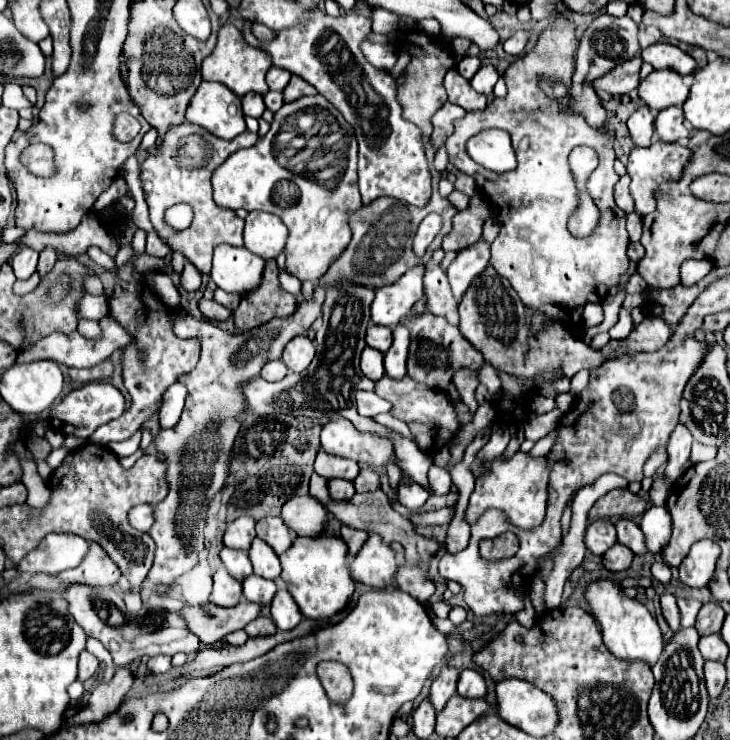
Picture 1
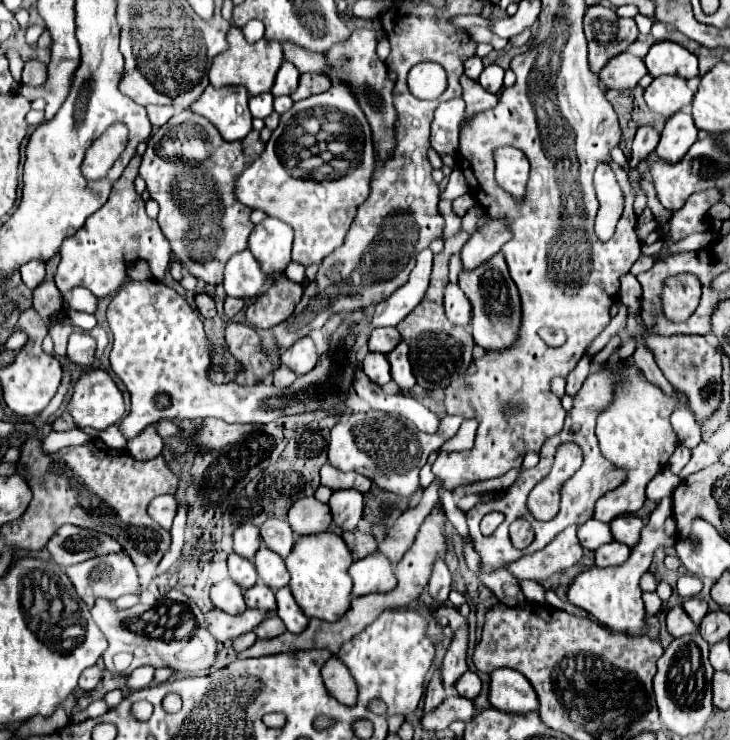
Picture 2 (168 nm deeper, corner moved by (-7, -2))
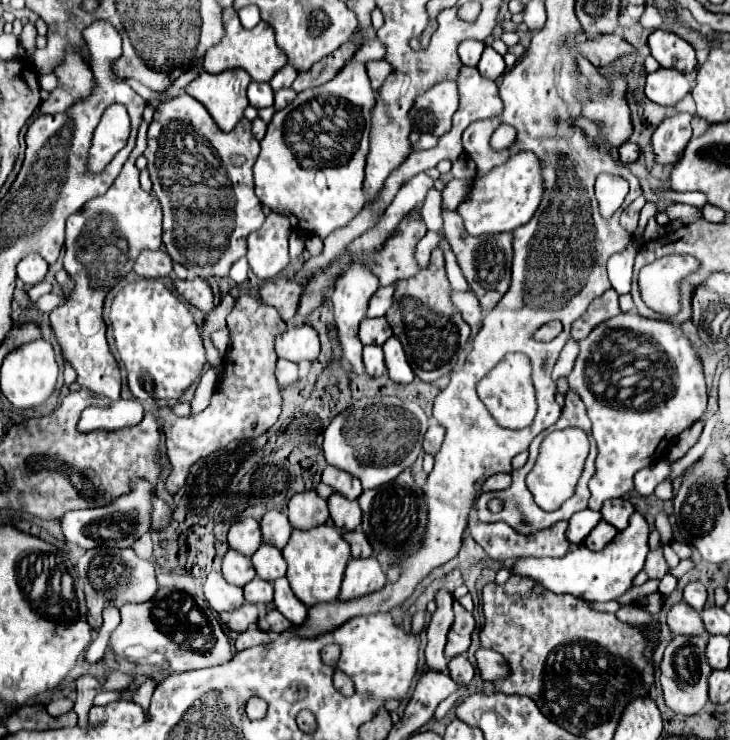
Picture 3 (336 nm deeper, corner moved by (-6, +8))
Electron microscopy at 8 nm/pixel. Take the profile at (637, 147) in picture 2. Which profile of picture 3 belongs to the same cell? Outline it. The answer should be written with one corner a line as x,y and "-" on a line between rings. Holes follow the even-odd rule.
625,142
621,148
619,148
619,158
621,162
635,162
639,158
639,144
637,142

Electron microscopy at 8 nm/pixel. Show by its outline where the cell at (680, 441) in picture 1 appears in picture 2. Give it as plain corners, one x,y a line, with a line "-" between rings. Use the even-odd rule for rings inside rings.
684,406
678,408
672,414
672,426
680,438
680,444
684,444
686,448
694,448
700,444
700,426
694,420
694,414
690,410
686,410

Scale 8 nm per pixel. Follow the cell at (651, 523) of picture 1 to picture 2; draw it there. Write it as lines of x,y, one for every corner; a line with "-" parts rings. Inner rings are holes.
644,526
638,546
630,550
630,558
622,562
622,566
610,566
610,568
592,566
580,572
568,586
568,592
566,592
568,602
588,610
592,618
596,618
600,624
616,632
626,632
630,636
642,634
646,618
644,618
644,602
642,602
642,590
638,586
638,580
650,568
654,550
658,546
664,546
664,548
670,546
670,540
666,538
664,530
652,530
650,526

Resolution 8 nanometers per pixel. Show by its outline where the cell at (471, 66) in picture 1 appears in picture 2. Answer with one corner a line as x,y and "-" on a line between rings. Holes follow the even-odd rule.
472,56
472,58
468,58
468,60
464,62
464,74
466,74
468,78
472,78
472,80
478,80
482,68
484,68
484,66
482,66
482,60
480,60
478,56

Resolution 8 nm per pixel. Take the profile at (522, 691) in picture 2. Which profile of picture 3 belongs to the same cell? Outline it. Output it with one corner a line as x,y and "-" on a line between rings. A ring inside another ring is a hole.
487,648
477,650
477,666
479,666
481,678
491,684
497,680
505,680
511,674
507,660
499,652
487,650

